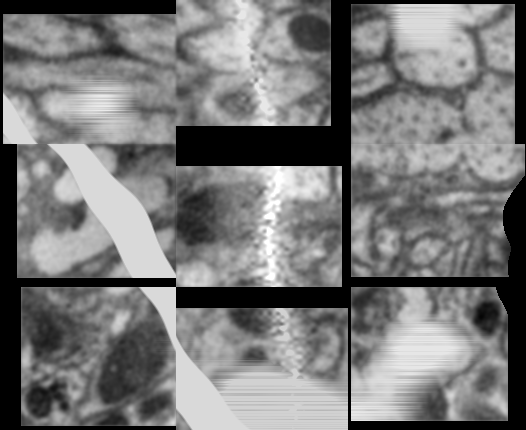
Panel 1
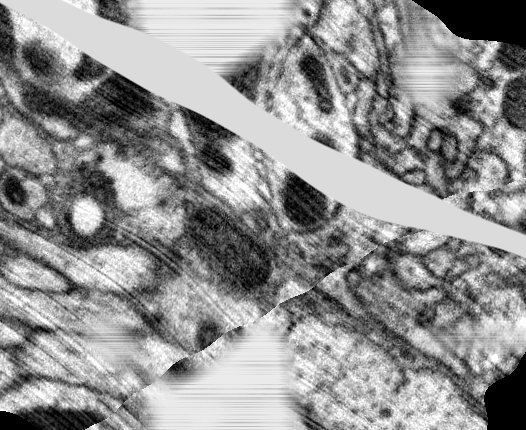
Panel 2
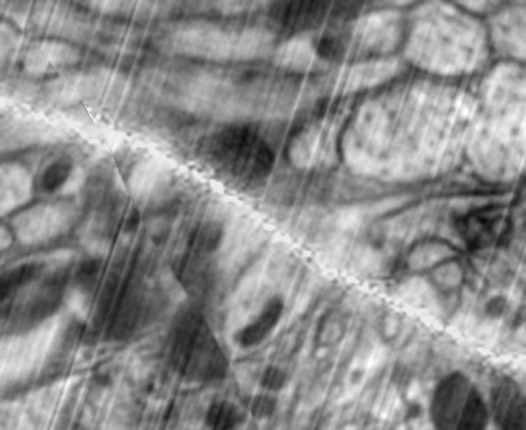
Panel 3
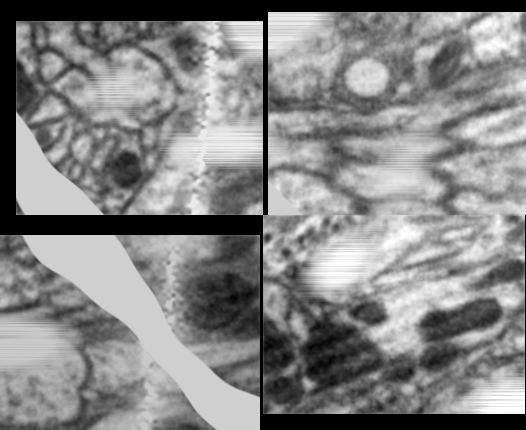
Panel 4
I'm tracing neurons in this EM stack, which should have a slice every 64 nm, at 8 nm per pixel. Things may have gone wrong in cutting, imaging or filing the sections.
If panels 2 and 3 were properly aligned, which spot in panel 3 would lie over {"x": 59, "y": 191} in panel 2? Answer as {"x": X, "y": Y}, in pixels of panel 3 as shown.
{"x": 95, "y": 196}

